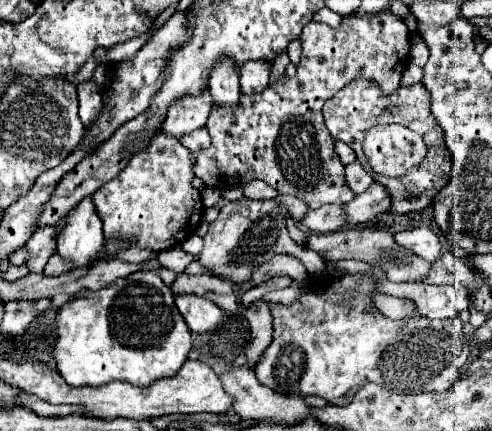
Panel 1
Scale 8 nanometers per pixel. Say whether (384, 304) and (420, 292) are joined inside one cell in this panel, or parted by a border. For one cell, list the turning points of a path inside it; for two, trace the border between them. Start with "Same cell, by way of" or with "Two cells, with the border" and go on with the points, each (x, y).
Two cells, with the border (377, 292), (386, 295), (391, 295), (397, 298), (406, 298), (412, 300), (415, 303), (417, 310)

